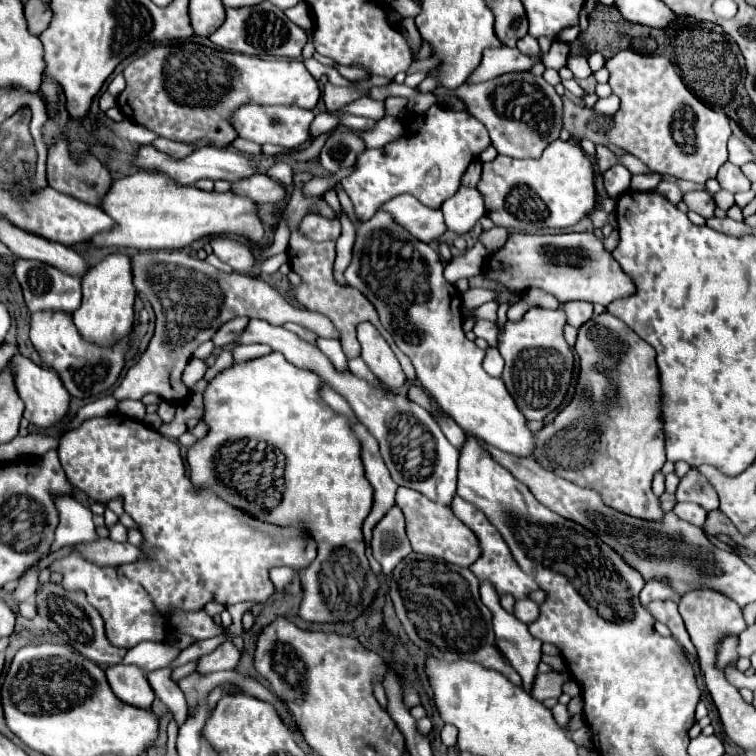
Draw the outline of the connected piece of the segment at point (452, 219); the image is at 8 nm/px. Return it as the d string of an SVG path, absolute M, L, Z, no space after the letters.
M461 187L451 199L447 199L441 205L441 211L445 217L447 229L463 235L471 231L473 225L485 215L485 205L477 189Z

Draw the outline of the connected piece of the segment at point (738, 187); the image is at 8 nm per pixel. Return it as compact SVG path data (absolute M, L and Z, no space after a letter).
M723 163L719 173L717 173L717 181L723 189L731 191L731 193L739 193L739 191L747 191L751 189L751 181L741 173L739 167L735 167L733 163Z

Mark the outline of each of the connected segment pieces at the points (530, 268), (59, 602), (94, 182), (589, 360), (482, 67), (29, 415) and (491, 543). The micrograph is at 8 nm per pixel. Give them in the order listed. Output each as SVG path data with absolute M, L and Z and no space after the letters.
M511 233L507 243L491 255L485 275L501 283L515 295L521 295L525 289L539 287L555 295L561 303L579 299L589 303L601 303L607 307L611 301L635 293L633 279L619 267L613 255L605 251L603 241L595 237L595 233Z
M45 583L37 591L37 613L51 633L61 637L67 645L71 645L75 651L95 661L97 665L117 665L127 653L127 649L117 649L109 643L109 639L105 637L105 627L99 611L95 611L95 607L87 603L83 593L63 591L61 585Z
M57 139L53 143L53 147L49 149L49 159L47 159L47 179L49 185L65 195L71 195L83 203L91 203L91 205L101 205L105 193L109 191L113 177L109 173L109 169L105 165L101 165L93 155L85 155L81 161L73 161L69 155L69 145L65 139Z
M603 313L579 329L575 351L581 359L575 395L551 423L535 433L537 461L559 469L559 477L579 487L599 491L603 501L621 513L661 521L665 511L651 489L653 475L665 463L655 349L621 319Z
M540 37L538 41L540 42L540 52L535 57L527 57L519 49L511 49L511 47L497 47L497 49L483 51L483 59L481 59L479 67L469 75L467 83L483 83L483 81L495 79L495 77L499 77L503 73L511 73L511 71L529 71L531 65L541 59L543 51L549 49L553 39Z
M15 355L9 365L13 367L15 371L15 385L17 385L17 393L19 397L23 399L25 403L25 411L23 411L23 417L41 427L41 429L47 429L47 427L53 427L55 423L59 423L61 419L65 419L67 411L69 411L69 403L71 403L71 395L65 391L59 375L53 371L53 369L45 369L45 367L39 367L35 365L31 359L25 359L23 355Z
M459 495L453 497L451 509L455 511L455 515L457 515L469 529L473 529L473 533L477 535L477 539L479 539L479 543L481 543L483 553L481 553L481 557L469 567L469 569L475 573L475 577L477 577L477 579L487 579L487 581L491 581L491 583L495 585L495 589L497 589L499 595L511 593L515 599L527 599L527 593L535 591L535 589L537 589L537 583L517 567L515 559L511 557L511 551L509 551L507 543L501 539L499 531L497 531L495 527L491 527L489 519L487 519L483 513L479 513L479 509L477 509L475 505L467 503L467 501L461 499Z

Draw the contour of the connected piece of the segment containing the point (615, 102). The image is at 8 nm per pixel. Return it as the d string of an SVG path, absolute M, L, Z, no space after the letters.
M615 95L611 97L605 97L605 99L599 99L595 105L593 105L593 113L595 115L615 115L619 109L619 99Z

